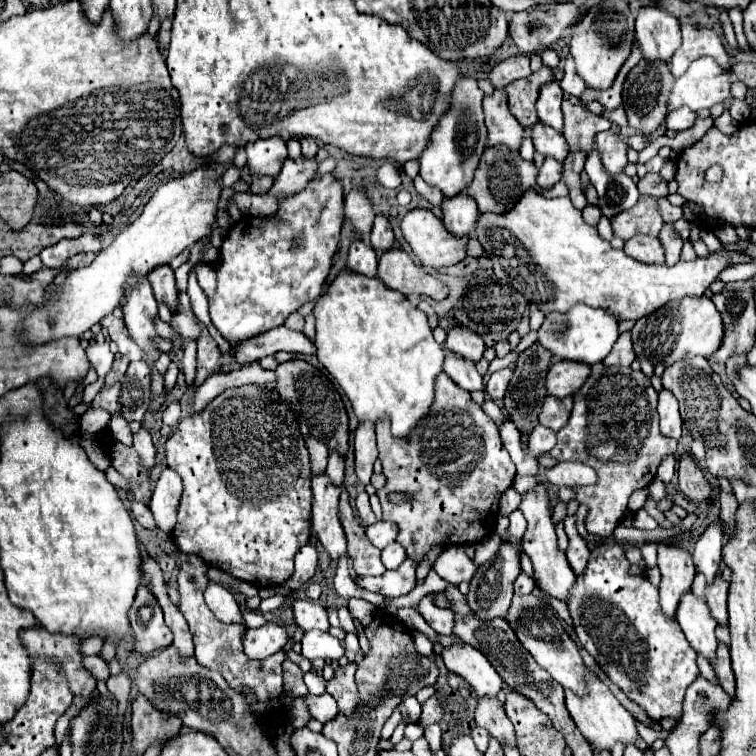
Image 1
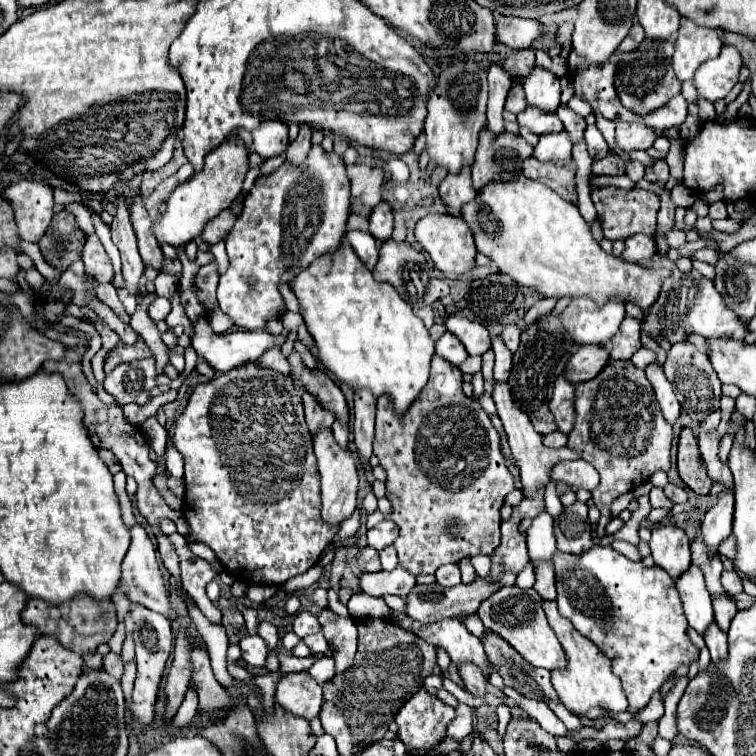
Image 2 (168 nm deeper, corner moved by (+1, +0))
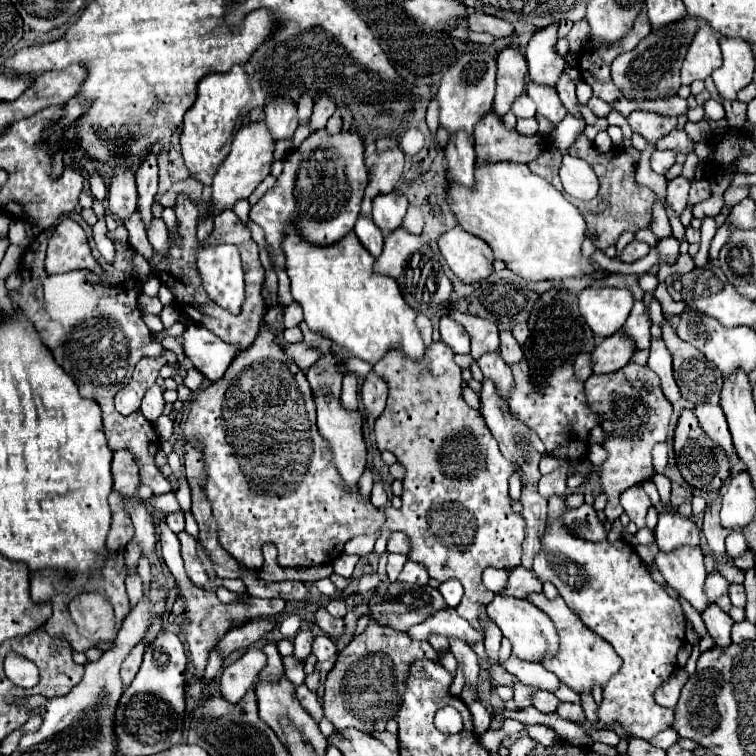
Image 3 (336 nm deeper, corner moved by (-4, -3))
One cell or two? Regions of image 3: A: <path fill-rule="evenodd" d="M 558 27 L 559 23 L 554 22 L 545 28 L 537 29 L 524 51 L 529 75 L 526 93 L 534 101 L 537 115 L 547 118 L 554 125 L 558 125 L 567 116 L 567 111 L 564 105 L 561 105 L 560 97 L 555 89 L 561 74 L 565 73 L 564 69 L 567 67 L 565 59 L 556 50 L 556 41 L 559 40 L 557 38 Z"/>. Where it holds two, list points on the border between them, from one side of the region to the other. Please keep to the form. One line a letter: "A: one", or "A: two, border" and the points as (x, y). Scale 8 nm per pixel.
A: two, border (529, 81), (547, 85), (554, 89)

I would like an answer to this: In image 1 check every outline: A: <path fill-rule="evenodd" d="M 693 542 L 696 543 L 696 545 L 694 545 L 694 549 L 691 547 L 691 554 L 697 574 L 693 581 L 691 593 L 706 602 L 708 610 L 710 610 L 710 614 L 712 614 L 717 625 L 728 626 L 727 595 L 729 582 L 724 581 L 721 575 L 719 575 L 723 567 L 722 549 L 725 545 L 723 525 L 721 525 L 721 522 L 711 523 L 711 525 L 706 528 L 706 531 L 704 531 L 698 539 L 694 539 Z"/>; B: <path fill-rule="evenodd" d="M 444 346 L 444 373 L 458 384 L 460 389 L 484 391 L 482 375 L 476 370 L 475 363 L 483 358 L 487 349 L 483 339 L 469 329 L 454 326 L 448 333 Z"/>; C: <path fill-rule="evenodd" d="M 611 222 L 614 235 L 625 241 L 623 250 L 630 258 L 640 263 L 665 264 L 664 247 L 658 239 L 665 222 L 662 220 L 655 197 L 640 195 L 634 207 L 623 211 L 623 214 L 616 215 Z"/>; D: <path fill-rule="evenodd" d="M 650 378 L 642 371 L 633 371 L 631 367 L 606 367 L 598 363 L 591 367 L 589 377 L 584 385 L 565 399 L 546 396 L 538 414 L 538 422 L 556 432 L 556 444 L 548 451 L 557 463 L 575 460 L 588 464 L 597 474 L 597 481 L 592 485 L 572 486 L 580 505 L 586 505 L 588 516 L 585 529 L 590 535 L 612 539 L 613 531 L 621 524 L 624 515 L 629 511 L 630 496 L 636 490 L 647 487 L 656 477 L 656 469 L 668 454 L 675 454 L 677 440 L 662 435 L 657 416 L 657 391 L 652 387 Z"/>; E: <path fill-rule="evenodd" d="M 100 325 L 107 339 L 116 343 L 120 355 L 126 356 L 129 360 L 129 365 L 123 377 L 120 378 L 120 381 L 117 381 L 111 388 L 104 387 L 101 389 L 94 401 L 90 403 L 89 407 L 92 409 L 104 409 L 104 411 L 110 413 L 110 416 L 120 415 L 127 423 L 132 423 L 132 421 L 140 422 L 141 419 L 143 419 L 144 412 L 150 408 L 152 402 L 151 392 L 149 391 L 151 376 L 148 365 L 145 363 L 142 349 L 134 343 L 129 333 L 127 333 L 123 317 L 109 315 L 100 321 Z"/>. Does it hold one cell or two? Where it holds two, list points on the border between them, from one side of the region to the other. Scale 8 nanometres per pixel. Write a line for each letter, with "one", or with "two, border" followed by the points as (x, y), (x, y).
A: two, border (697, 573), (699, 572), (707, 583), (710, 583), (718, 573)
B: two, border (444, 348), (448, 348), (474, 364)
C: two, border (657, 238), (649, 234), (639, 233), (625, 241)
D: two, border (572, 396), (572, 408), (569, 418), (557, 432)
E: one

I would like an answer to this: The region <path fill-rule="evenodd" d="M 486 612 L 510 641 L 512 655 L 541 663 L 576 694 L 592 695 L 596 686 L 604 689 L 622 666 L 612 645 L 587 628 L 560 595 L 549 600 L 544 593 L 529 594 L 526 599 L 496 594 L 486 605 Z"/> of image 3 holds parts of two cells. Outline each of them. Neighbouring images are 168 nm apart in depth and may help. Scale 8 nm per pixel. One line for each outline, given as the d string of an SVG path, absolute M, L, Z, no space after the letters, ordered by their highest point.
M533 593L529 594L526 600L552 619L560 635L558 652L554 656L547 655L541 662L542 666L554 673L562 684L574 690L576 694L592 695L596 686L604 689L622 666L622 659L616 654L612 645L587 628L580 618L576 617L576 614L566 606L566 601L560 595L556 599L549 600L544 593Z
M496 594L492 602L486 605L486 612L500 628L503 636L510 641L512 655L524 661L541 663L547 655L554 656L558 652L560 635L558 635L554 622L545 612L528 602L528 600Z

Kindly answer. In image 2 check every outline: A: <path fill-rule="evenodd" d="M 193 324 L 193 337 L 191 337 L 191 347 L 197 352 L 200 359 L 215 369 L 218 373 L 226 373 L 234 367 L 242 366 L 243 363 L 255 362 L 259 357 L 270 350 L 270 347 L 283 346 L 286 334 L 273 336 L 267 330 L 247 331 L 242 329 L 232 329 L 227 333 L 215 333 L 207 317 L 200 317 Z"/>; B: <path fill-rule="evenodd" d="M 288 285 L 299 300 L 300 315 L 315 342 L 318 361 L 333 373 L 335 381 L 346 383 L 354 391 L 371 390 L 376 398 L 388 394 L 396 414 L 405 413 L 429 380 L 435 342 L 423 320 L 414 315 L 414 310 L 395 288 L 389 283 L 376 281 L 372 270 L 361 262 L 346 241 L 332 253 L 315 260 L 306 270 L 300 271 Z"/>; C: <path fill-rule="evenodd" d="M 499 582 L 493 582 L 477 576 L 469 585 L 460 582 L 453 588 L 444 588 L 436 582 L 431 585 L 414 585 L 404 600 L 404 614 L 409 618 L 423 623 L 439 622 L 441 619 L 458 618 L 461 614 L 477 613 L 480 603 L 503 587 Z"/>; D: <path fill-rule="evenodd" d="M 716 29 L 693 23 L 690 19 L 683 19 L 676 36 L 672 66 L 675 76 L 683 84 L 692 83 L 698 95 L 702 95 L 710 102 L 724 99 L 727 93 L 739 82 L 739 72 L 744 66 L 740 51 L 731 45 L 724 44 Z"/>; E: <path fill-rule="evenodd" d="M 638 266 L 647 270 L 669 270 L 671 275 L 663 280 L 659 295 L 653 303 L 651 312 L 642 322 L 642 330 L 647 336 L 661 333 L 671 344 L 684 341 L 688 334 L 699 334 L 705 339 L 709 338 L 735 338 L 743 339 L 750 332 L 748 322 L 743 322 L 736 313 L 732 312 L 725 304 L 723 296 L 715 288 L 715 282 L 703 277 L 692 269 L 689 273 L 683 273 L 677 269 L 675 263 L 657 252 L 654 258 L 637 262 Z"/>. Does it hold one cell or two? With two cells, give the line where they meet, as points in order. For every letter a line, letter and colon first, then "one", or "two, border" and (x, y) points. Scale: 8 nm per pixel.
A: one
B: one
C: one
D: two, border (724, 44), (717, 56), (705, 60), (696, 69), (690, 82)
E: one

